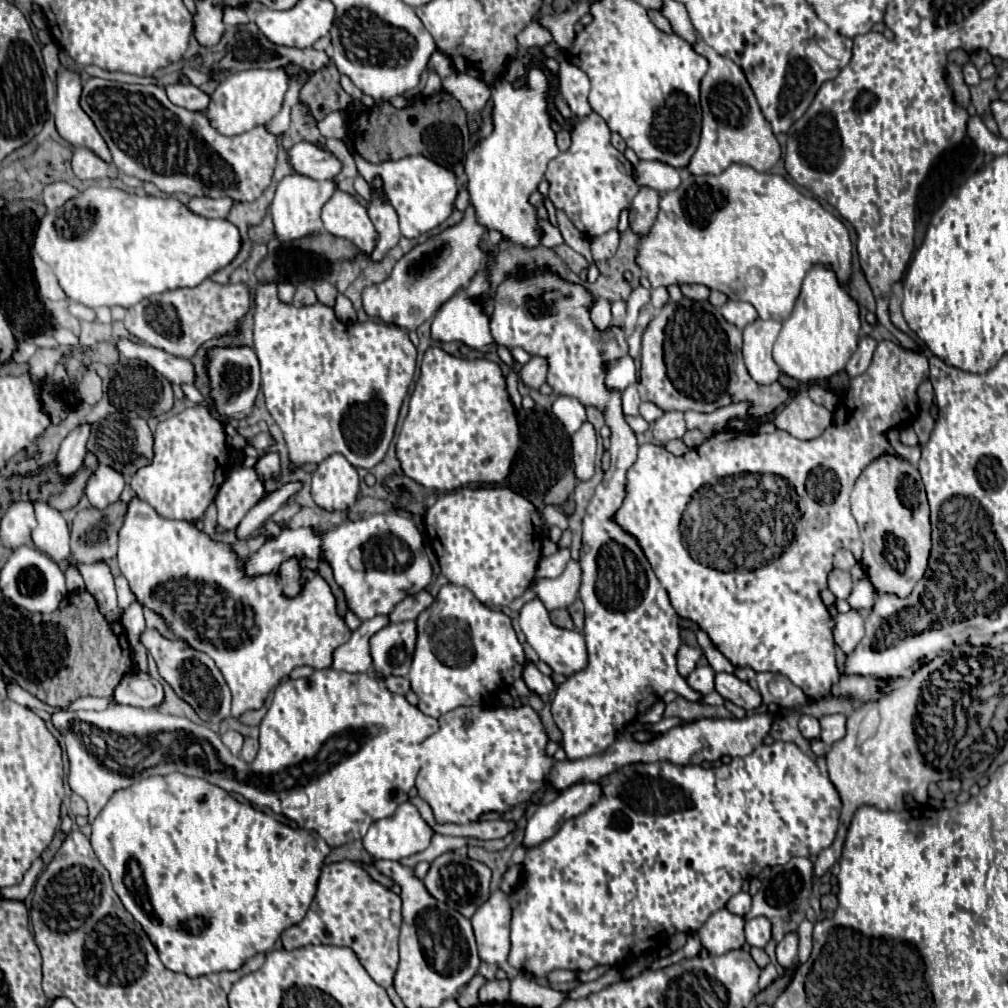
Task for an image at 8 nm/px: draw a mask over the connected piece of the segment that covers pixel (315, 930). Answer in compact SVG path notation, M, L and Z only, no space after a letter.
M350 860L326 864L322 868L318 892L310 904L308 914L300 924L282 932L282 944L286 950L308 944L348 946L356 952L370 978L382 988L388 988L392 986L392 978L398 966L398 934L402 924L400 908L400 896L374 882L362 866Z

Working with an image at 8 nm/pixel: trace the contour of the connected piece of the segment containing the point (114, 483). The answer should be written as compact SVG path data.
M98 464L96 472L90 476L86 484L86 496L94 508L106 508L108 504L120 500L126 482L120 472L110 466Z

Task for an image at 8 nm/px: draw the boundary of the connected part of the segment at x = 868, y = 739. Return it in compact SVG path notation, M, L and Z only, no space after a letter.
M934 664L922 666L912 678L896 678L886 696L874 704L862 704L848 716L846 736L834 742L826 754L830 782L836 786L842 800L842 816L836 840L822 850L814 862L814 876L822 876L840 858L846 830L854 812L860 806L874 806L878 810L898 810L906 796L924 802L928 798L928 784L938 782L938 768L922 760L918 752L918 736L914 736L914 712L918 712L918 692L926 684L926 676L934 672Z

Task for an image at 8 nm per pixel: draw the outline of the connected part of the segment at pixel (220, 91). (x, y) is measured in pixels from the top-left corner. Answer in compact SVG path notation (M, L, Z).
M282 68L278 70L246 70L226 76L220 86L212 92L210 108L204 114L210 118L214 128L224 136L236 136L254 126L268 124L284 104L284 94L290 84L290 74Z

